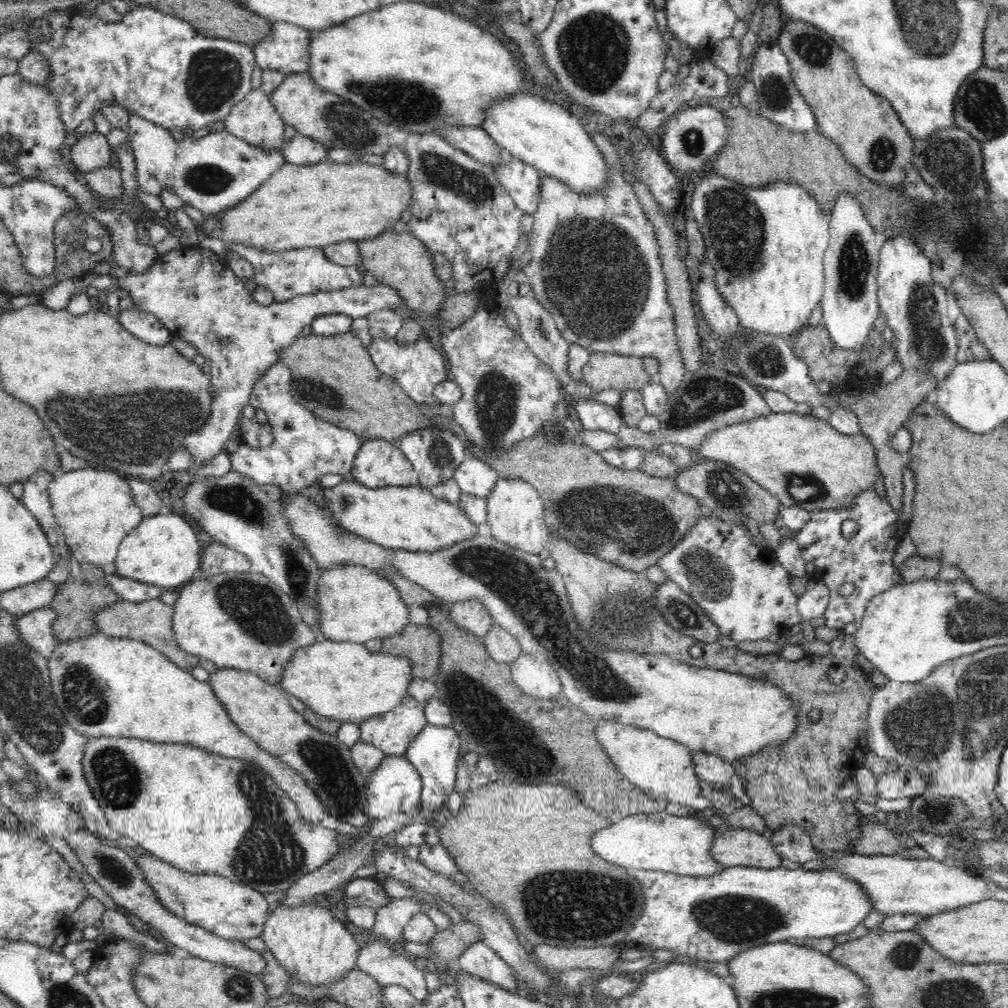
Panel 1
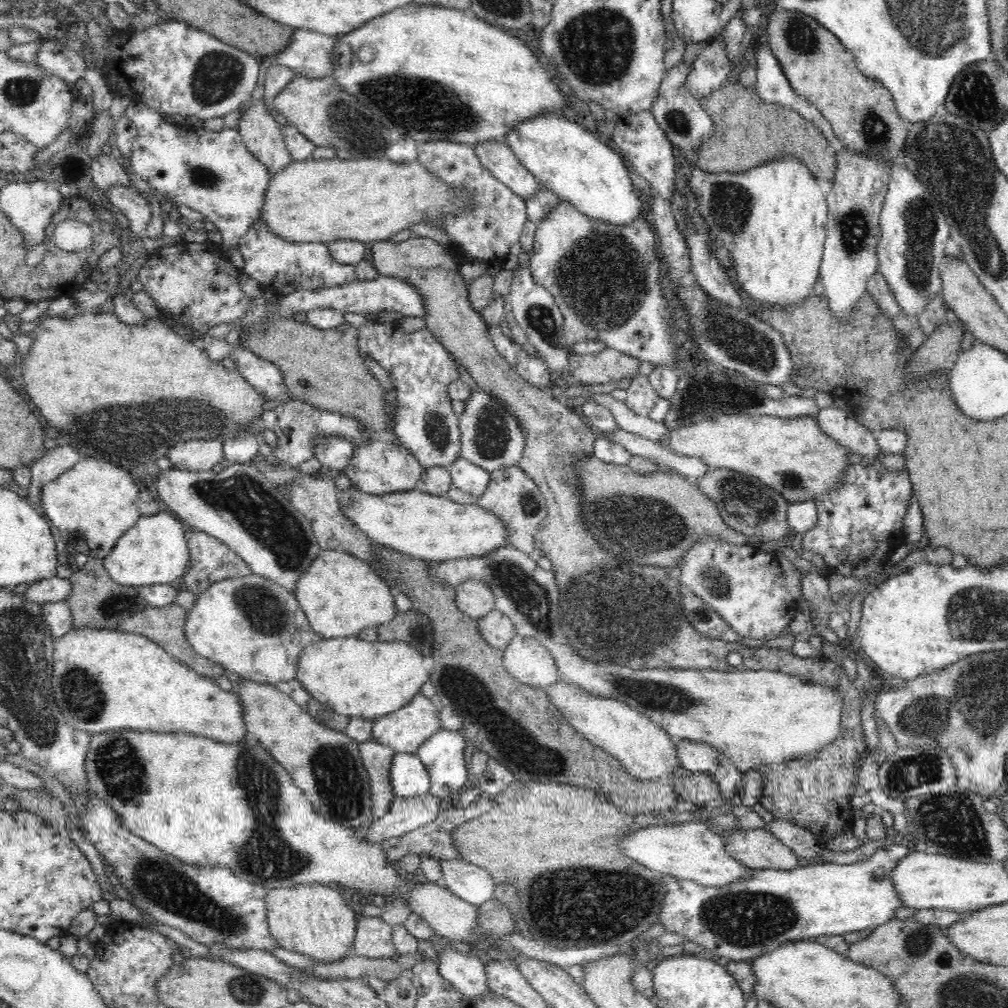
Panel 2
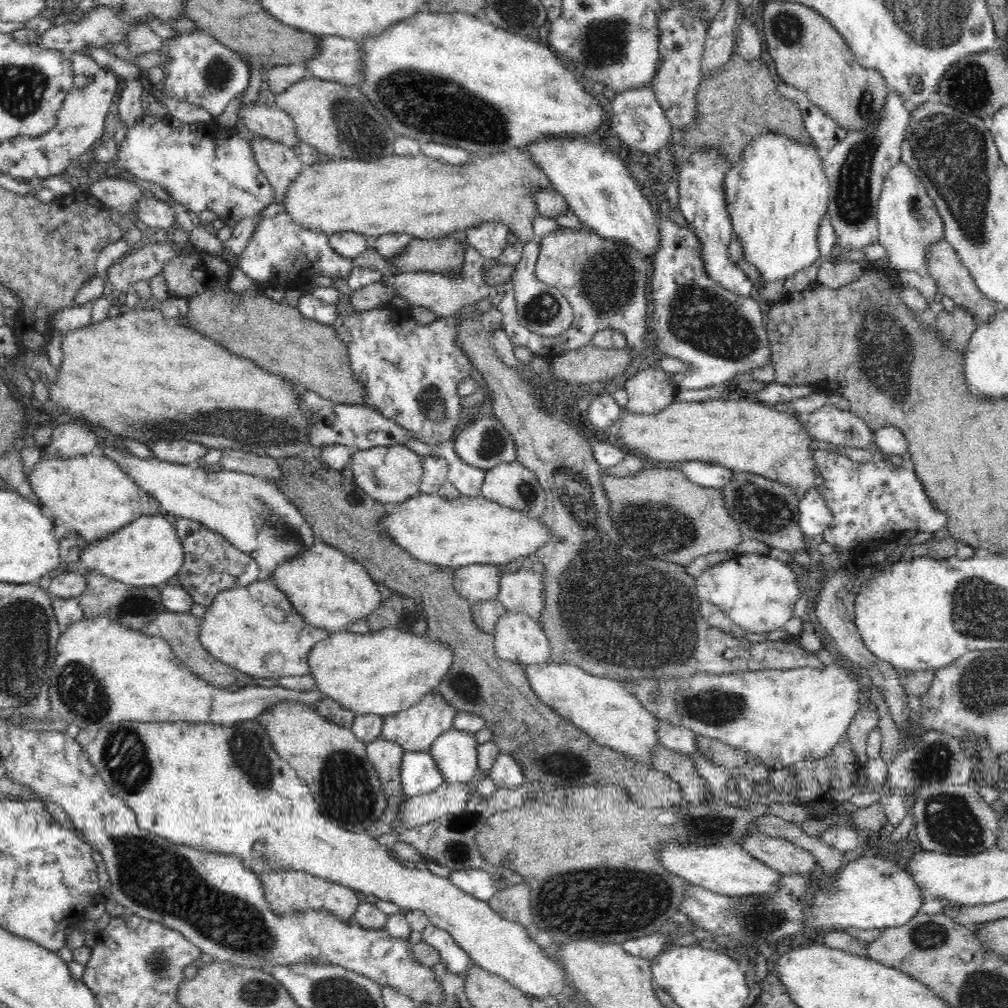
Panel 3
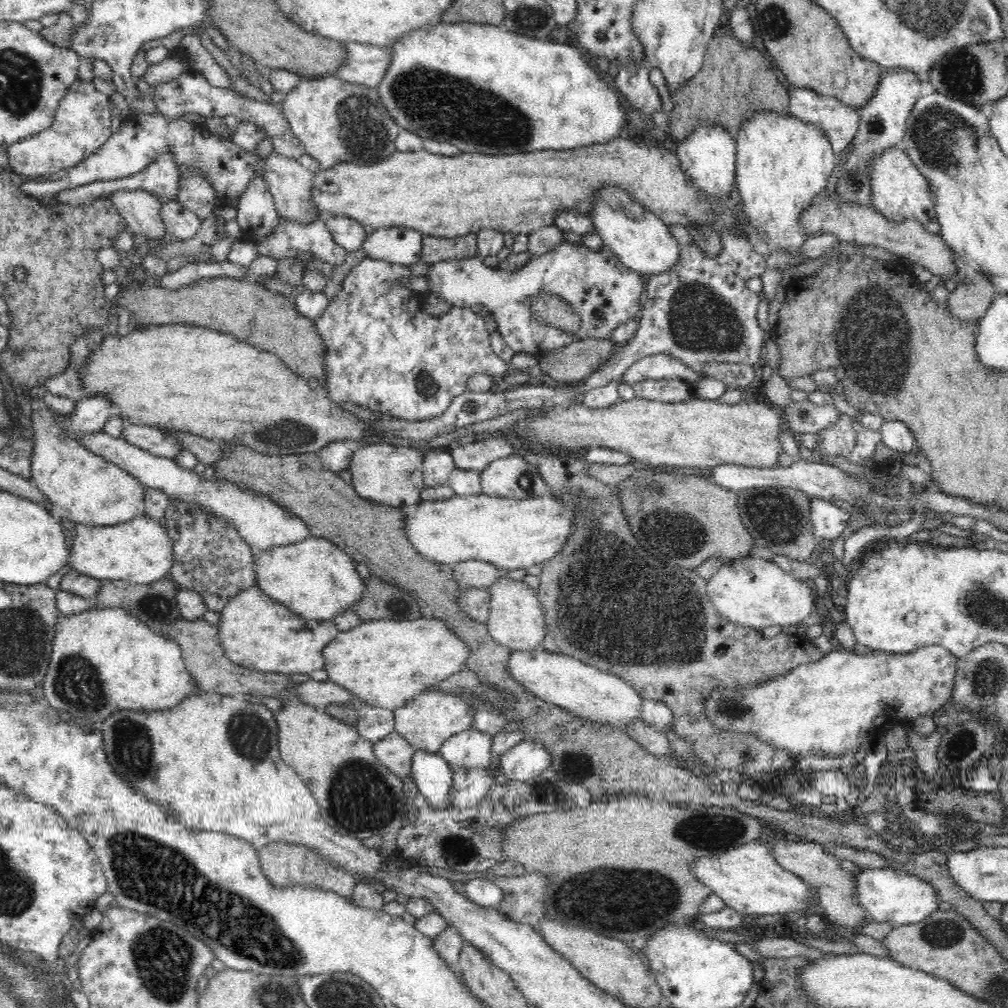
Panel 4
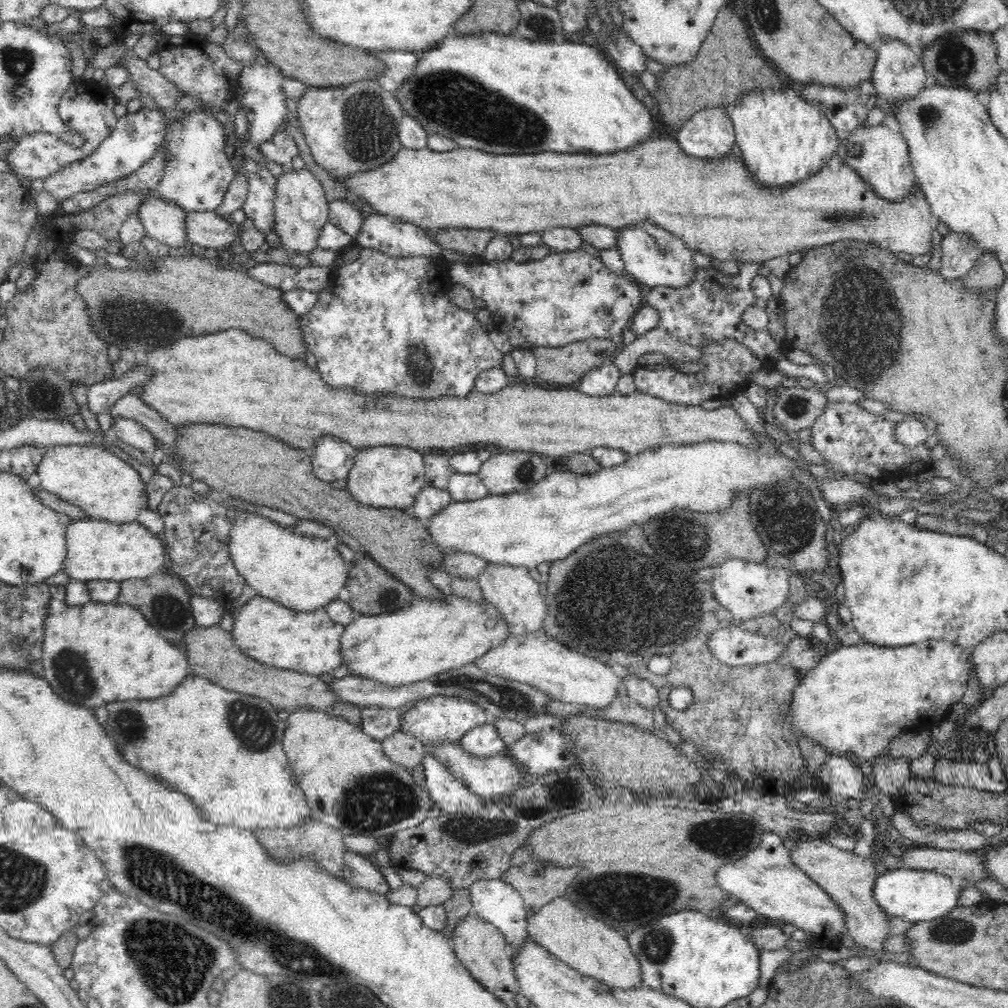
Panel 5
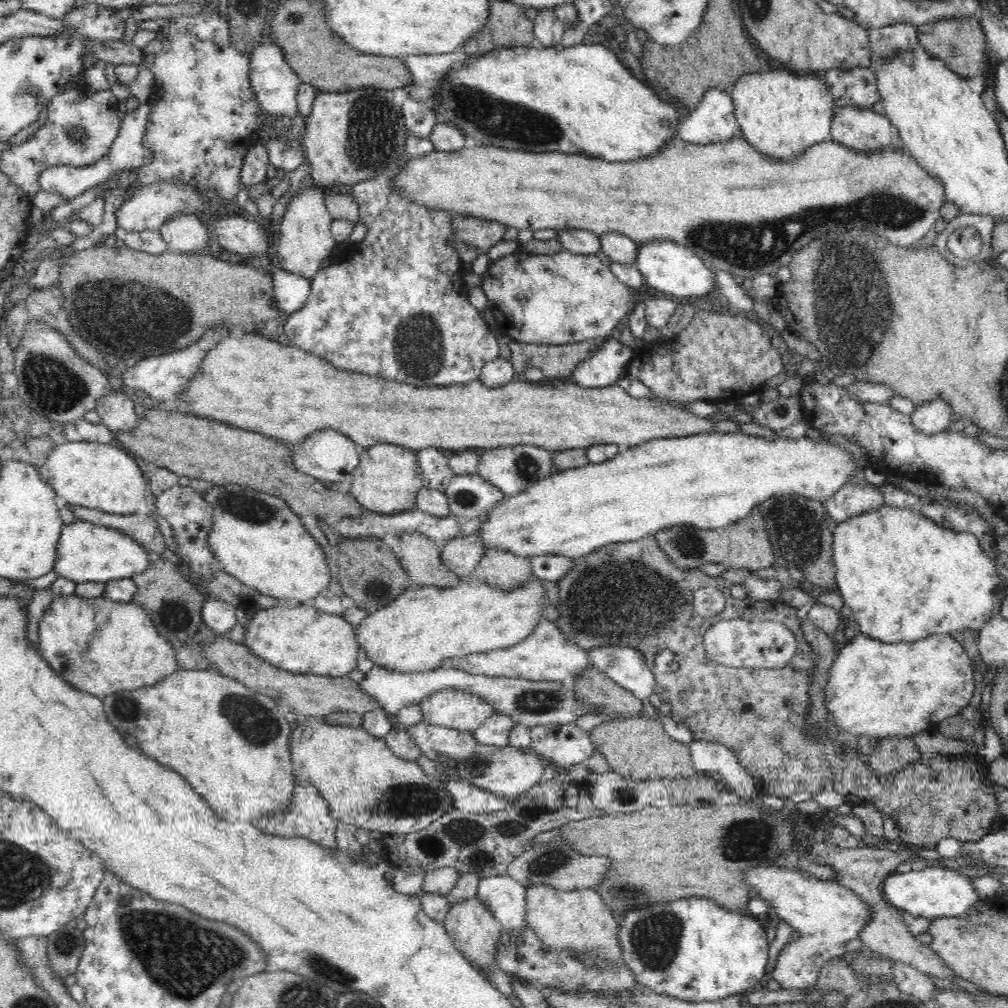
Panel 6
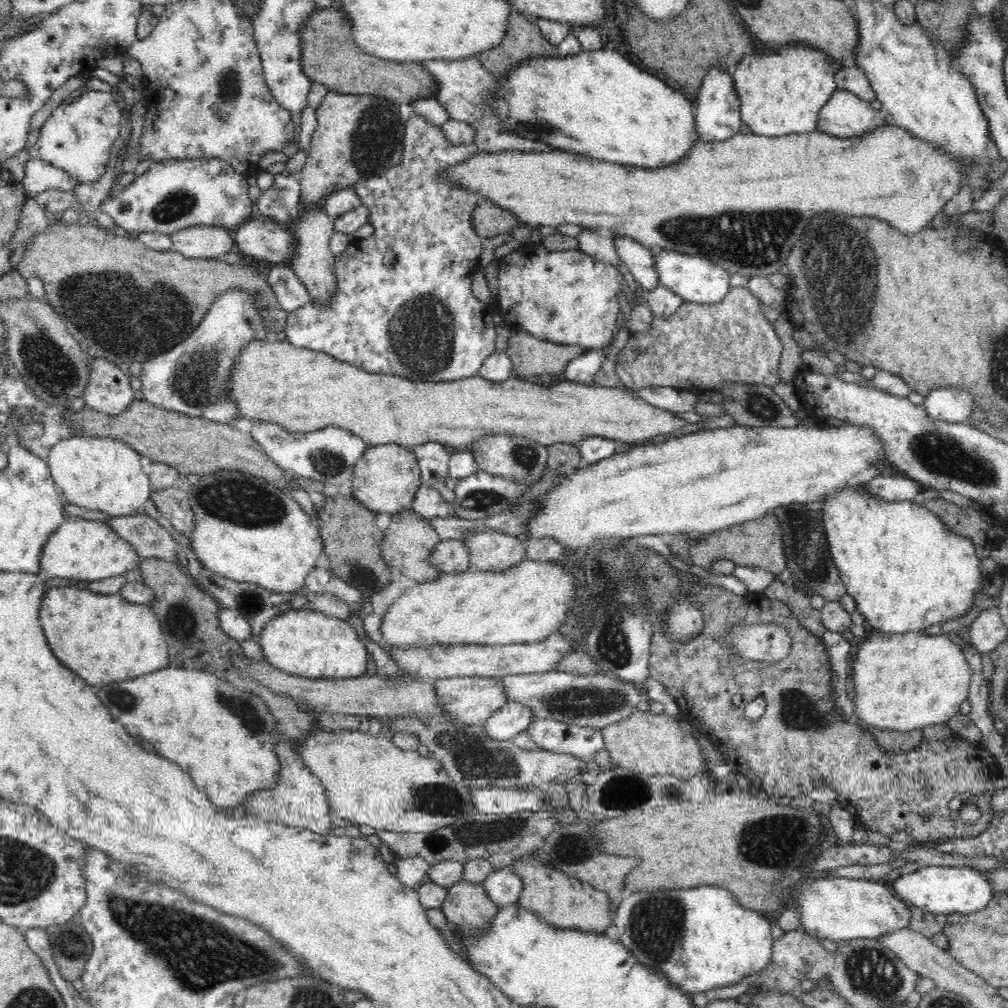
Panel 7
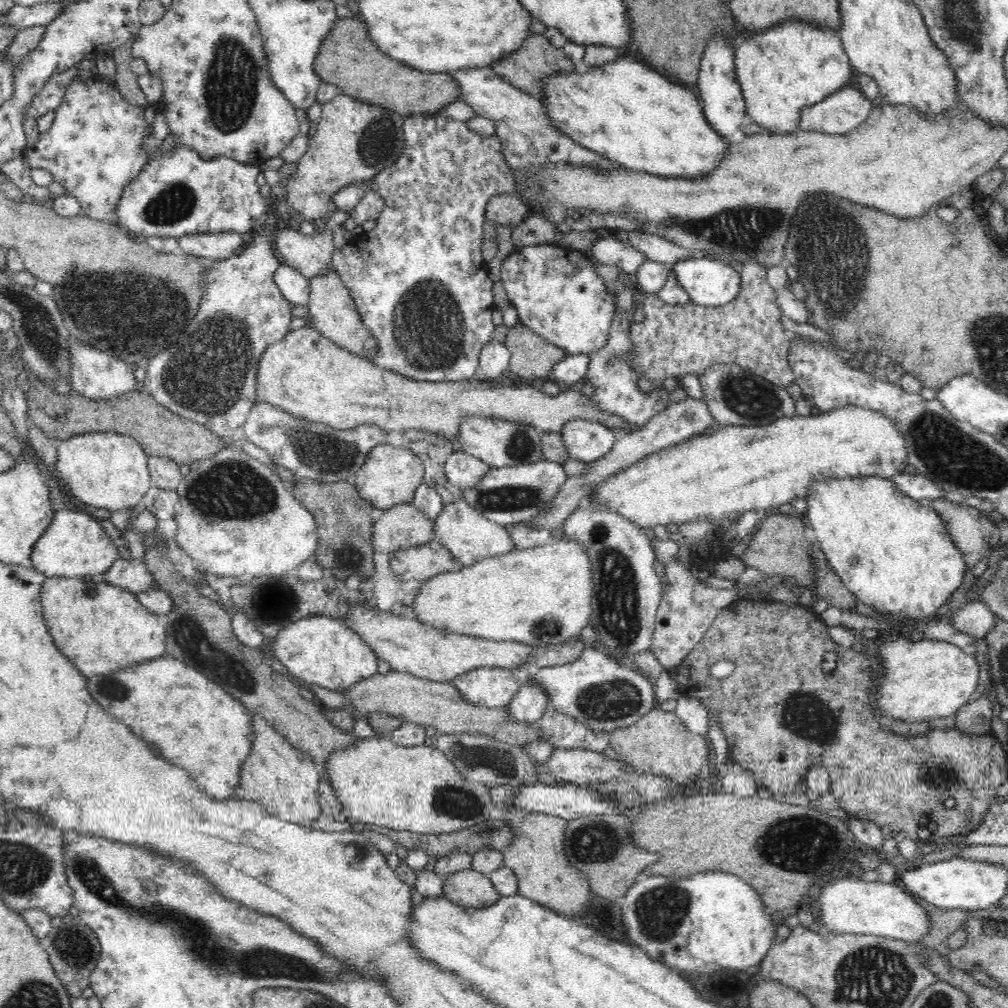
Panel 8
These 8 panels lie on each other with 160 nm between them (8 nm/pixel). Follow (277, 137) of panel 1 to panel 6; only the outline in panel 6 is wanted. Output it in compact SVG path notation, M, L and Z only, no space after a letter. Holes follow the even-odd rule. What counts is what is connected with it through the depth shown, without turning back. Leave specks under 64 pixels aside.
M314 186L300 190L289 202L279 226L279 238L275 246L275 263L278 267L314 280L314 276L322 270L322 262L333 257L336 239L331 231L333 216L325 205L325 195Z

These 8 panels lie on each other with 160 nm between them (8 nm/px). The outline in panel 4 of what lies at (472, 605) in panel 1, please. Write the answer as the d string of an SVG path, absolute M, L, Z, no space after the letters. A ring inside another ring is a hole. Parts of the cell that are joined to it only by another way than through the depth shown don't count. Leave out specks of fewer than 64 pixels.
M470 559L457 562L453 568L453 579L459 587L489 588L502 571L490 562Z

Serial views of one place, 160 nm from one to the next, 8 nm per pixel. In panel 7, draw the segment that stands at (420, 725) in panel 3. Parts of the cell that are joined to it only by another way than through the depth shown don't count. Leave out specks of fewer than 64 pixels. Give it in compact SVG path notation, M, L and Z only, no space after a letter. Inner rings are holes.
M478 675L465 677L445 678L434 682L437 686L438 697L442 705L453 714L454 722L466 725L476 725L486 721L490 716L501 709L508 702L508 691L502 677L481 677Z

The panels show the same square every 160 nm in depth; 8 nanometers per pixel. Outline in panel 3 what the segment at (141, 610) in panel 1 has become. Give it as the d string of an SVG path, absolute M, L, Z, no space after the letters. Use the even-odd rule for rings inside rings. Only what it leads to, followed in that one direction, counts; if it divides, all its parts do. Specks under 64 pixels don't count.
M164 612L152 621L150 625L144 626L141 630L148 633L150 636L165 638L176 653L180 662L183 663L194 675L198 675L202 680L205 680L209 685L220 689L227 689L228 686L240 687L252 686L256 682L256 677L251 677L250 674L241 673L238 669L234 669L222 663L216 657L210 654L210 651L202 645L200 638L200 626L202 618L198 618L188 612Z

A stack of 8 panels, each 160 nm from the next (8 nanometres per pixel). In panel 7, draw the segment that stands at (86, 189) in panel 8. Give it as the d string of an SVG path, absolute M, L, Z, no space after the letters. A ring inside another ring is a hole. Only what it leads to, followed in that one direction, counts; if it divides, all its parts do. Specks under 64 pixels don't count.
M87 89L75 101L61 103L43 124L37 142L18 152L14 158L2 162L2 166L10 171L18 182L22 182L27 162L42 159L63 170L78 182L78 185L95 185L106 174L108 154L120 138L120 110L111 93Z

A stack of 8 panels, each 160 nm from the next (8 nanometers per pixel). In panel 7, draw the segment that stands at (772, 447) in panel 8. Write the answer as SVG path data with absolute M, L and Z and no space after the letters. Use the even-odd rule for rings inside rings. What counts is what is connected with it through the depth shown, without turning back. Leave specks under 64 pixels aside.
M830 422L825 425L815 424L815 426L764 426L750 427L734 425L728 428L721 427L708 431L701 431L696 434L681 435L680 437L668 437L668 440L663 442L645 443L636 446L624 453L614 454L611 458L602 460L601 462L589 464L586 467L581 466L573 473L563 477L558 484L552 487L545 494L537 498L540 503L540 508L536 510L536 516L531 521L531 528L526 537L554 537L556 541L562 543L564 547L576 548L582 551L590 543L596 539L604 537L639 537L642 535L662 535L668 533L675 534L692 534L692 535L708 535L712 532L720 532L727 527L740 525L749 520L755 520L767 516L774 509L782 506L788 506L794 503L801 505L809 502L823 502L826 497L834 494L836 491L844 487L853 487L870 482L872 478L876 478L880 474L881 466L891 466L889 463L889 455L887 454L888 446L880 438L870 426L860 426L858 423L850 422Z

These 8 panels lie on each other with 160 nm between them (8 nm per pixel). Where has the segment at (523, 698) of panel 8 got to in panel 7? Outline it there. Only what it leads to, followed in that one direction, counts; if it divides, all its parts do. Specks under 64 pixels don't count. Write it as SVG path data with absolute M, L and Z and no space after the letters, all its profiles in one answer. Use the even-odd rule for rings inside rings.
M508 701L486 720L484 730L490 738L506 740L527 731L534 719L534 711L530 706L518 701Z

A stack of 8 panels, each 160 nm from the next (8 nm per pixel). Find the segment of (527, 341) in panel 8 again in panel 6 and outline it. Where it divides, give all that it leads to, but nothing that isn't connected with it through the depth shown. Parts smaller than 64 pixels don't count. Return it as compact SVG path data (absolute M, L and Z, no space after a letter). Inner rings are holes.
M597 340L566 345L510 342L511 361L516 374L524 374L526 368L539 368L544 376L562 378L570 376L574 367L585 358L590 358L599 348Z

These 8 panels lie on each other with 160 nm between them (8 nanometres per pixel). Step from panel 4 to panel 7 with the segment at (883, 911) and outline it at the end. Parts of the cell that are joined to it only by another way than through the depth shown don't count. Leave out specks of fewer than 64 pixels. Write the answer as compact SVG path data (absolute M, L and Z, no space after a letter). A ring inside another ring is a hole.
M924 865L912 874L898 877L893 889L897 898L914 904L925 912L946 915L972 914L986 909L996 894L990 878L984 873L967 867Z

